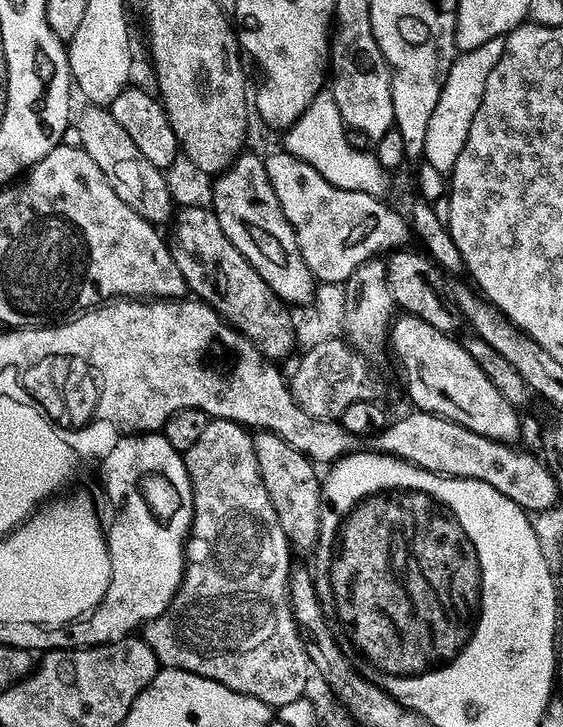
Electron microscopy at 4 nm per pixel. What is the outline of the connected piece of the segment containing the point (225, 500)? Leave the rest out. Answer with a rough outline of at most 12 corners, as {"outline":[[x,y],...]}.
{"outline":[[209,419],[166,668],[302,697],[294,561],[252,436]]}

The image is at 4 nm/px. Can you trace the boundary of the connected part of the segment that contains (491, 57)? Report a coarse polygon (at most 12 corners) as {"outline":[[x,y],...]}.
{"outline":[[499,36],[455,57],[423,159],[448,174],[502,58]]}

